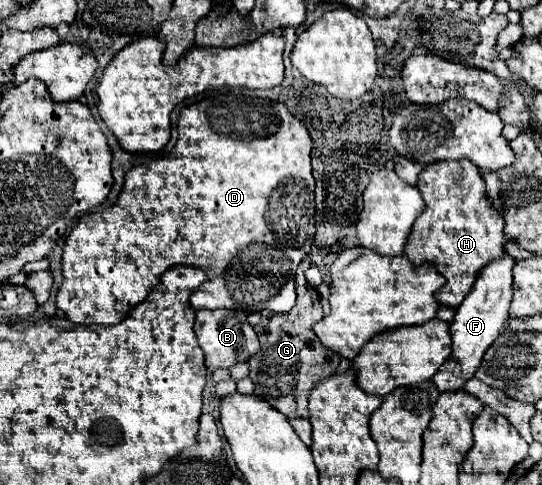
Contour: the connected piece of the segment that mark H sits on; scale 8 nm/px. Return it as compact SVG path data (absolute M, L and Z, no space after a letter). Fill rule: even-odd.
M448 160L426 166L420 174L418 190L426 202L426 210L416 220L404 254L412 264L432 264L436 272L446 278L436 300L456 310L472 290L480 270L488 266L488 262L504 256L504 218L488 204L482 174L468 160Z

